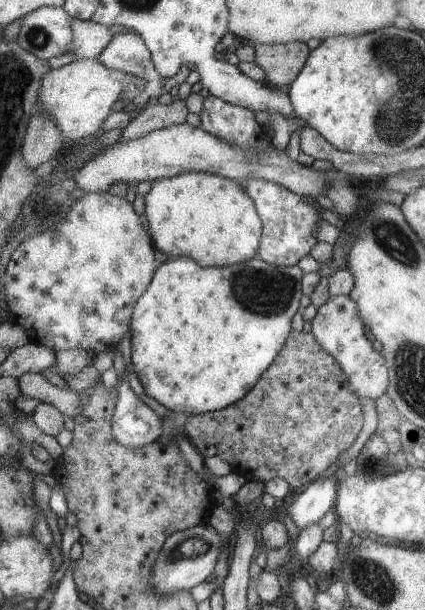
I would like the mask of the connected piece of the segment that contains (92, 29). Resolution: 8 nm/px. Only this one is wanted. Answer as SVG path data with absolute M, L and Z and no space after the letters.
M74 19L73 31L74 45L67 53L73 53L76 60L96 59L112 38L107 25L93 21Z

